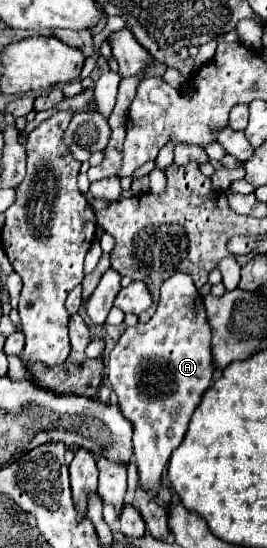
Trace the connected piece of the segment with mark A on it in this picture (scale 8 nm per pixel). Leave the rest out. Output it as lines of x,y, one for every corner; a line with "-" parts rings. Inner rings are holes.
176,272
160,288
160,302
146,324
126,328
108,358
108,378
118,396
118,408
134,426
134,456
140,484
156,490
170,454
180,446
192,412
212,384
212,334
202,296
188,274

